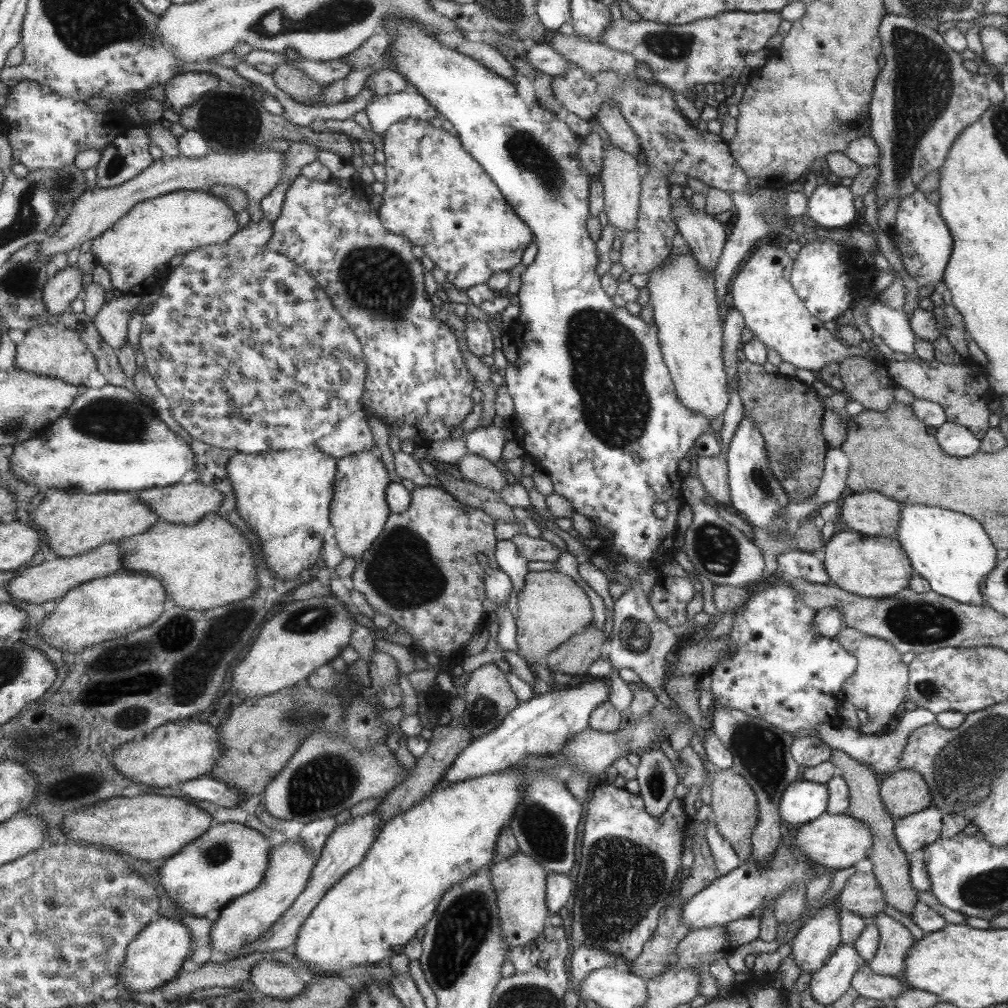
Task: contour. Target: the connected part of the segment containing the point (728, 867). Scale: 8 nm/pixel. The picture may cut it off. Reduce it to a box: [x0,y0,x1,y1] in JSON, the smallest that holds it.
[705,817,741,877]

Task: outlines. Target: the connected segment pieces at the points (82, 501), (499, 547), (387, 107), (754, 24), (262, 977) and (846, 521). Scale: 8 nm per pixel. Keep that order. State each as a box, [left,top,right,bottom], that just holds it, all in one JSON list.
[[29,488,163,557],[495,540,527,593],[363,89,437,133],[591,12,781,92],[248,960,312,1000],[838,491,903,539]]

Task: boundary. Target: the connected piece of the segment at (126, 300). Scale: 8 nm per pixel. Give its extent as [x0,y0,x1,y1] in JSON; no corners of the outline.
[94,295,141,350]

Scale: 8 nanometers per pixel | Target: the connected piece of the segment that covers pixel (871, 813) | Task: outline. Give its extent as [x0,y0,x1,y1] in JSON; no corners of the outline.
[829,749,918,919]

